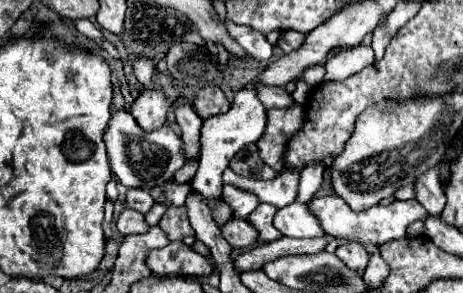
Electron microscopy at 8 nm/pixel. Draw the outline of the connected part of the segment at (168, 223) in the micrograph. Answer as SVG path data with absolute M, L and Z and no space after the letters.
M169 206L167 212L163 214L159 226L163 230L167 230L167 238L169 240L183 240L185 236L193 236L195 232L191 232L191 224L187 220L187 210L181 206Z

